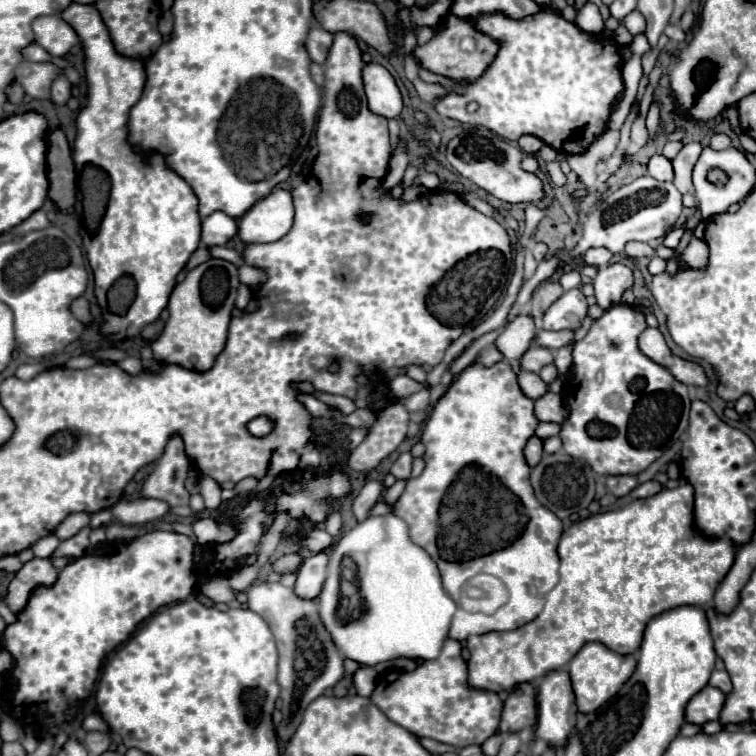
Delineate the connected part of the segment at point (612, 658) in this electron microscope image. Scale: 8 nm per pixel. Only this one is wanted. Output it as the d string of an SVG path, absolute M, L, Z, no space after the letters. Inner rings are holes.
M599 642L585 644L575 654L575 658L571 658L571 662L567 664L567 672L569 672L569 678L571 678L571 686L573 686L573 692L575 692L575 700L577 700L579 712L581 714L591 714L597 708L601 708L629 680L629 676L633 674L635 666L637 666L637 660L635 660L633 654L623 656L623 654L611 652L609 648L605 648Z

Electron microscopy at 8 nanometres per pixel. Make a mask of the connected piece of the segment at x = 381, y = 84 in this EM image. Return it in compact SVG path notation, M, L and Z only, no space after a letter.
M367 64L363 68L363 84L367 94L367 104L373 114L389 118L397 118L401 114L403 102L399 88L393 76L381 64Z

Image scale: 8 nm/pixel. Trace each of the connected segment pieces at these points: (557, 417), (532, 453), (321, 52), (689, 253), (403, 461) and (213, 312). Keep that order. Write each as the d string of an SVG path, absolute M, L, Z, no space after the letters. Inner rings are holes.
M547 392L543 398L535 400L535 416L541 422L557 422L561 424L569 414L569 408L565 404L565 400L561 398L561 394L555 392Z
M531 436L529 442L527 442L527 446L525 446L525 458L527 458L527 464L529 464L531 468L537 466L539 460L541 460L541 456L543 456L543 440L537 438L537 436Z
M313 26L309 30L309 36L307 36L307 52L309 52L309 58L317 64L323 64L325 58L327 58L327 52L331 48L331 42L333 42L333 34L323 30L321 26Z
M691 238L689 246L685 248L683 252L683 260L691 266L691 268L701 268L705 270L707 268L707 262L709 262L709 248L703 240L697 240L697 238Z
M403 452L391 466L391 474L399 480L399 478L409 478L411 476L411 462L413 462L413 456L409 452Z
M211 258L205 264L199 264L197 268L187 272L185 280L179 282L171 292L167 308L169 320L165 324L165 330L151 344L155 360L163 364L177 364L195 372L207 372L213 366L219 352L225 348L237 288L237 266L219 258ZM211 274L219 274L219 278Z

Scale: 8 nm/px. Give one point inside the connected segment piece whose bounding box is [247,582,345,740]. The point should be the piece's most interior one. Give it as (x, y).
(309, 662)

